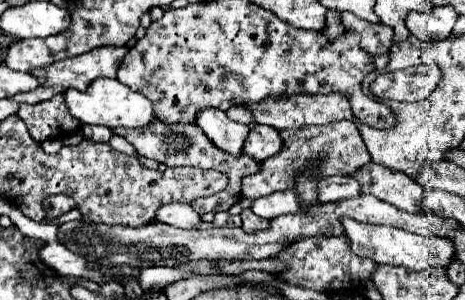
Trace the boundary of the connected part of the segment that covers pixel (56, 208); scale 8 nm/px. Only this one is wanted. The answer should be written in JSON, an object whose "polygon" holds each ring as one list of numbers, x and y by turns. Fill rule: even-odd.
{"polygon":[[57,195,57,197,47,197,45,199,45,211,47,211,47,217,45,219,53,219,53,217,57,217,57,215,61,215,61,213,67,213,69,209,73,209,75,207,75,201,71,199,71,197,65,197,65,195]]}

